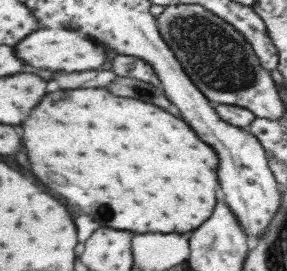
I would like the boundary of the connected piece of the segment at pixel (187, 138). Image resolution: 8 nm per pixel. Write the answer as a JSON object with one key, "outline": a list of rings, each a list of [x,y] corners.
{"outline":[[[70,89],[70,91],[54,91],[54,93],[46,93],[42,97],[42,101],[30,111],[30,115],[22,121],[22,145],[28,153],[28,161],[30,161],[30,171],[38,177],[38,179],[52,179],[52,189],[58,191],[62,197],[66,197],[72,205],[76,205],[82,213],[90,215],[92,219],[96,219],[98,225],[102,227],[110,227],[110,229],[118,229],[118,231],[134,231],[134,233],[188,233],[192,229],[196,229],[198,225],[202,225],[216,203],[214,191],[218,185],[218,177],[216,177],[216,167],[218,167],[218,159],[216,153],[212,153],[212,147],[202,143],[198,137],[194,137],[194,131],[180,119],[174,117],[170,113],[166,113],[164,109],[150,105],[150,103],[142,103],[136,99],[126,99],[126,97],[114,97],[104,89]]]}

